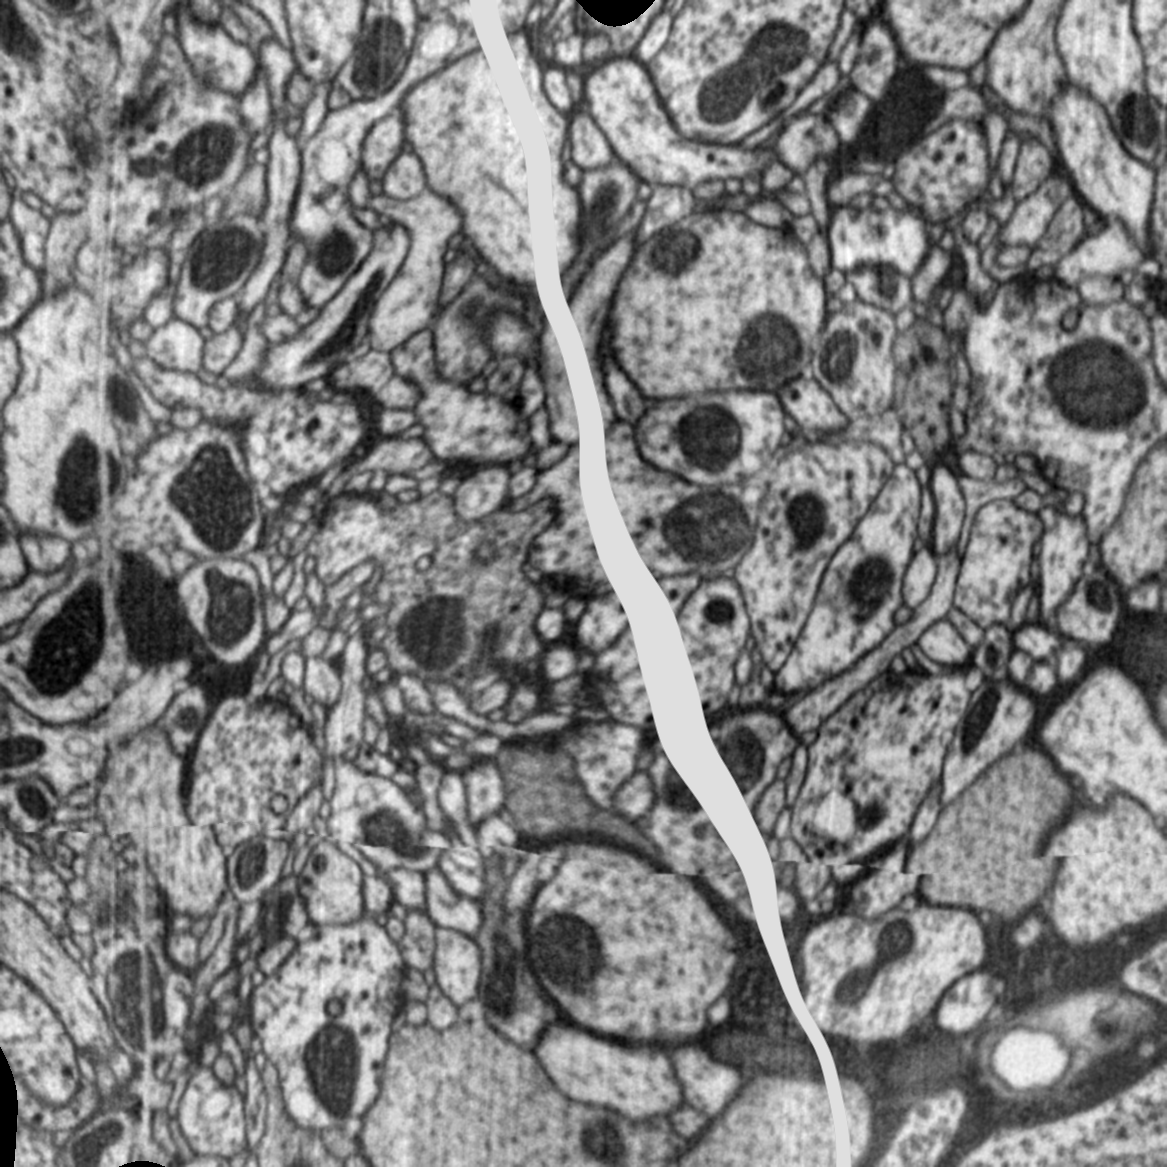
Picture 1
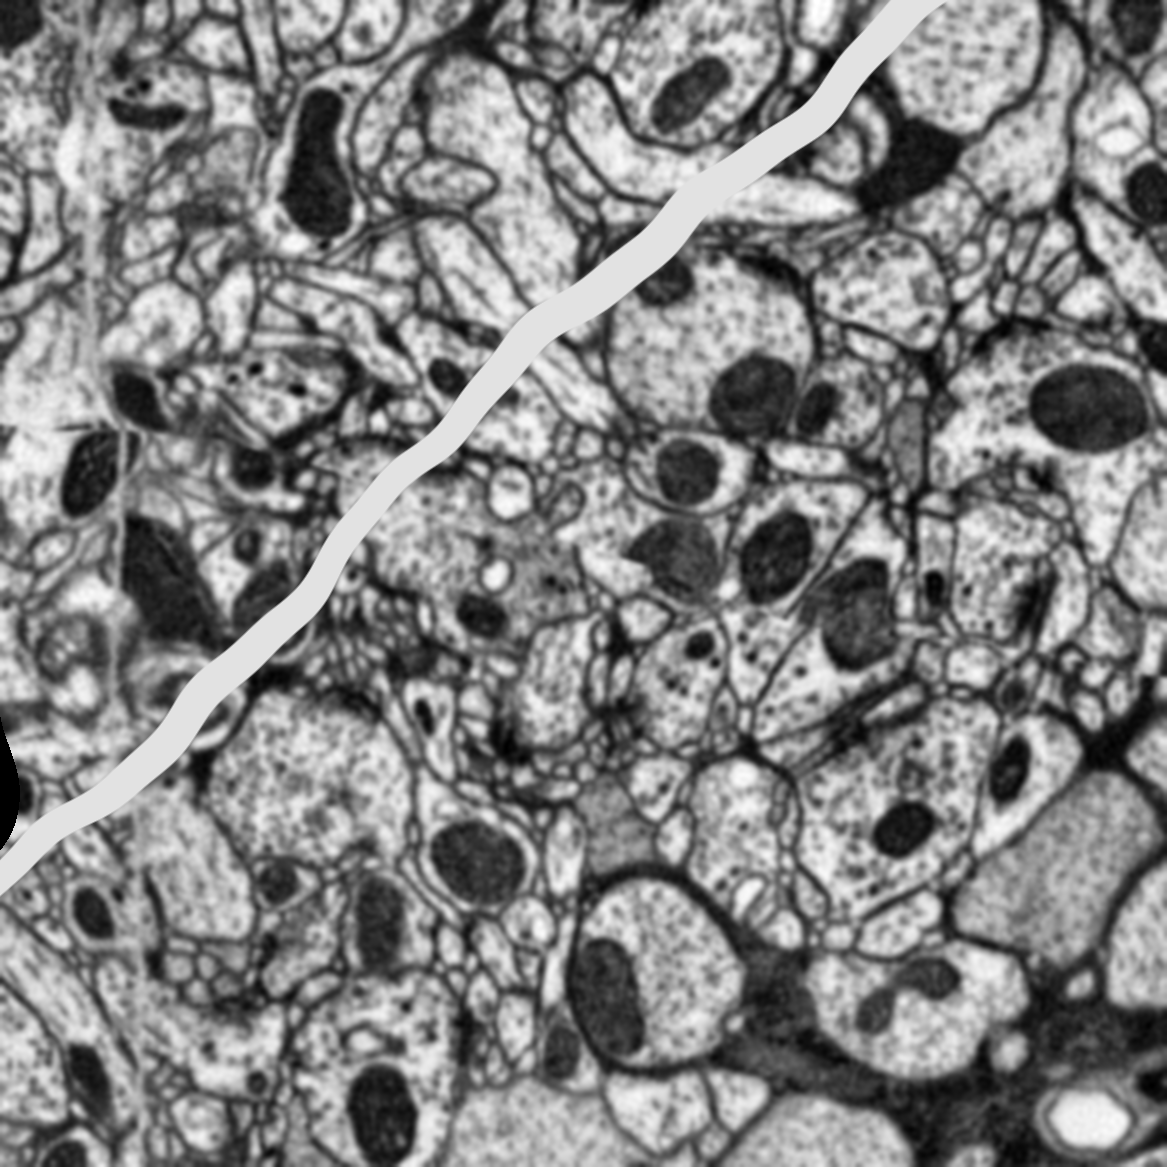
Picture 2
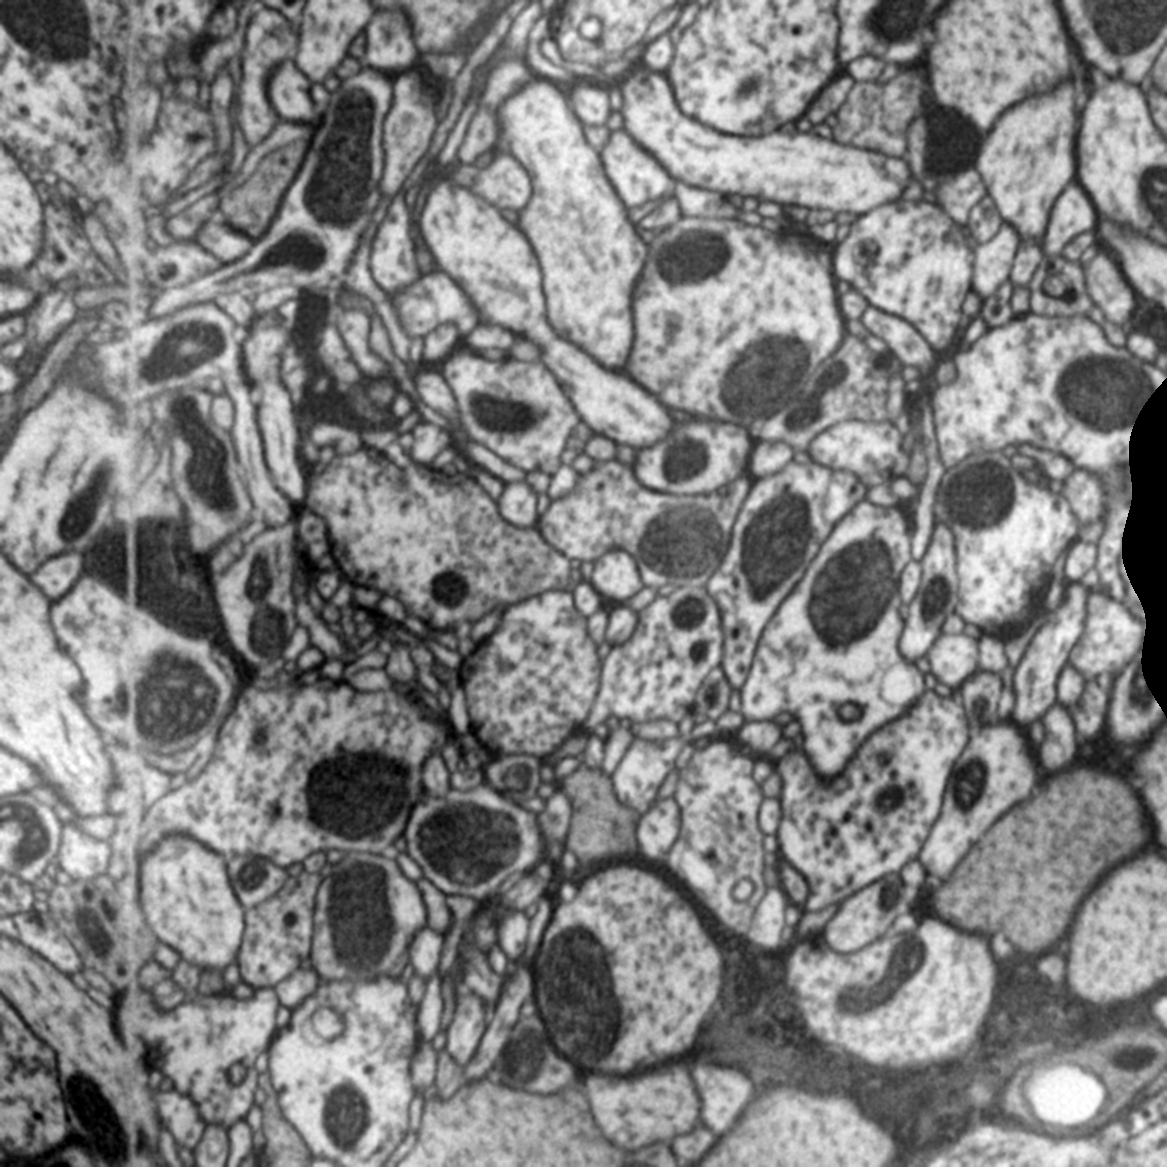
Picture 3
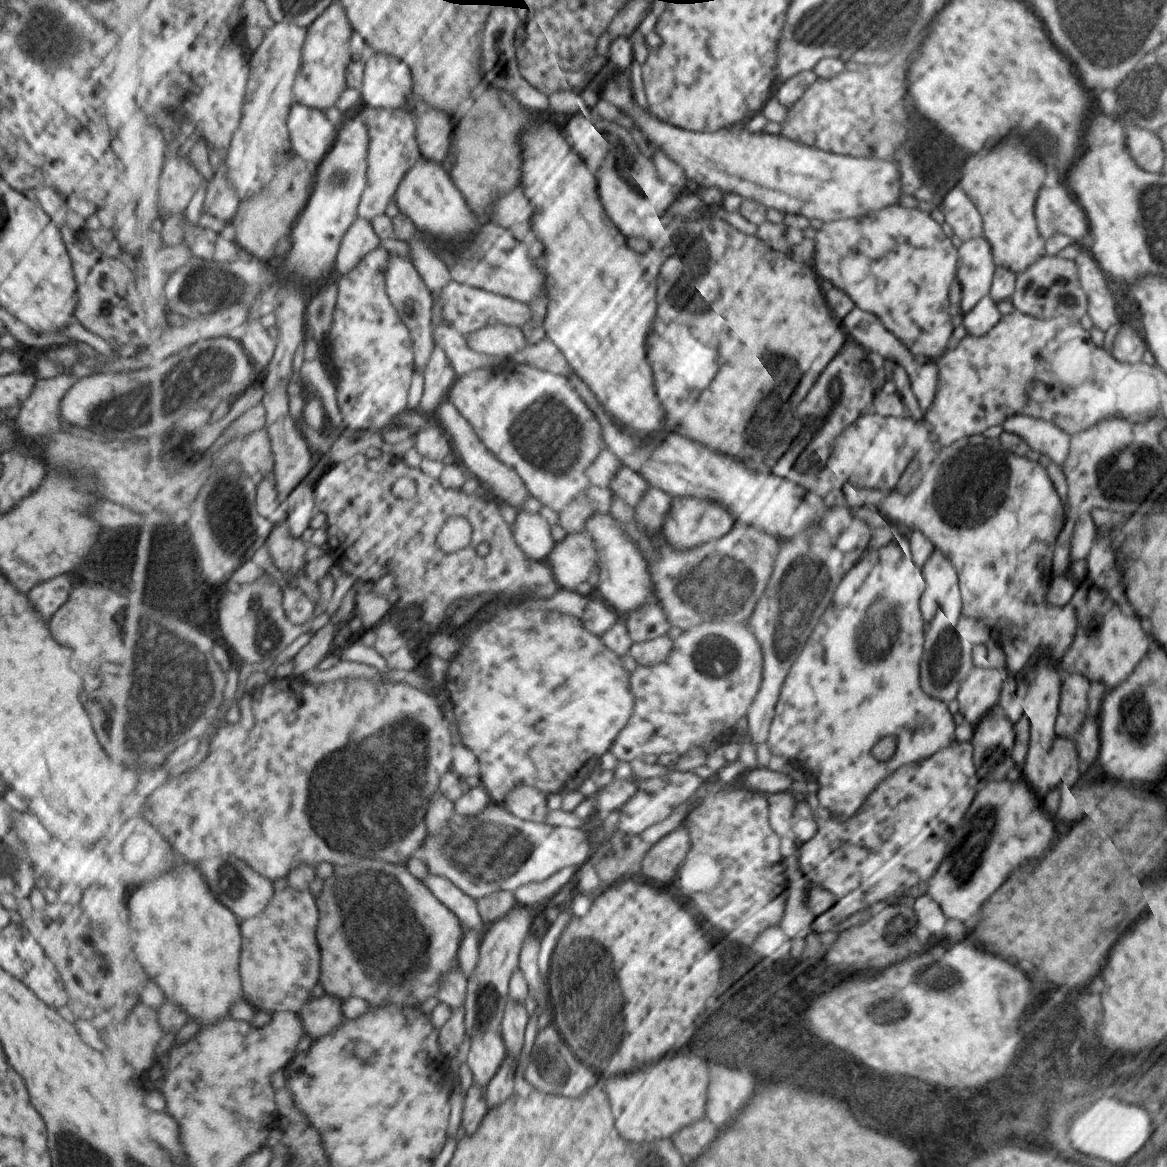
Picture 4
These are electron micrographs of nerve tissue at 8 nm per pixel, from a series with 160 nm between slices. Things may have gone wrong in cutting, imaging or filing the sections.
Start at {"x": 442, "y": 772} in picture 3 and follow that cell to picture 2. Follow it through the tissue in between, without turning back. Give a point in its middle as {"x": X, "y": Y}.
{"x": 433, "y": 708}

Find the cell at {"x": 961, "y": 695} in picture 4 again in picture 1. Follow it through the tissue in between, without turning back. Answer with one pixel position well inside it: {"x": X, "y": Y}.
{"x": 941, "y": 642}

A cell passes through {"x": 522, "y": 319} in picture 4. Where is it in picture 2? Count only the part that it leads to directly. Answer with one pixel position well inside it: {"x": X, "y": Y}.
{"x": 392, "y": 300}

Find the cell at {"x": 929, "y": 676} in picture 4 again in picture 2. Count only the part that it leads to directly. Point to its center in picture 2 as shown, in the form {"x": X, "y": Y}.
{"x": 935, "y": 536}

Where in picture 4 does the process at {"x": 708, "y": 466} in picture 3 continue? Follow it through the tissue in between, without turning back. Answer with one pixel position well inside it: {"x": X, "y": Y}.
{"x": 694, "y": 520}

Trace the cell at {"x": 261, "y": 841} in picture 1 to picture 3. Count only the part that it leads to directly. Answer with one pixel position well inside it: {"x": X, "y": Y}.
{"x": 256, "y": 880}

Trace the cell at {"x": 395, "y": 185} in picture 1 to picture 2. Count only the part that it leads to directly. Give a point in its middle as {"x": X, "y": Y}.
{"x": 410, "y": 147}

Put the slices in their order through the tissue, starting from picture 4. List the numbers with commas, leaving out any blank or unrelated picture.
4, 3, 2, 1

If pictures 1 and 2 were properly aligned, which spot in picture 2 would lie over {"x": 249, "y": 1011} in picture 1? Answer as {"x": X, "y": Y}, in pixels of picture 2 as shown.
{"x": 273, "y": 1027}

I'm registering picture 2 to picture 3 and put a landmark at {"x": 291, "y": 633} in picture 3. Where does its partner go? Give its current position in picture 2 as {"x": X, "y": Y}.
{"x": 305, "y": 641}

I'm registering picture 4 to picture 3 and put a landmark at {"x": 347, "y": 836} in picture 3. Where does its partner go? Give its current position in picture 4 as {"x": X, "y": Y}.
{"x": 344, "y": 841}

